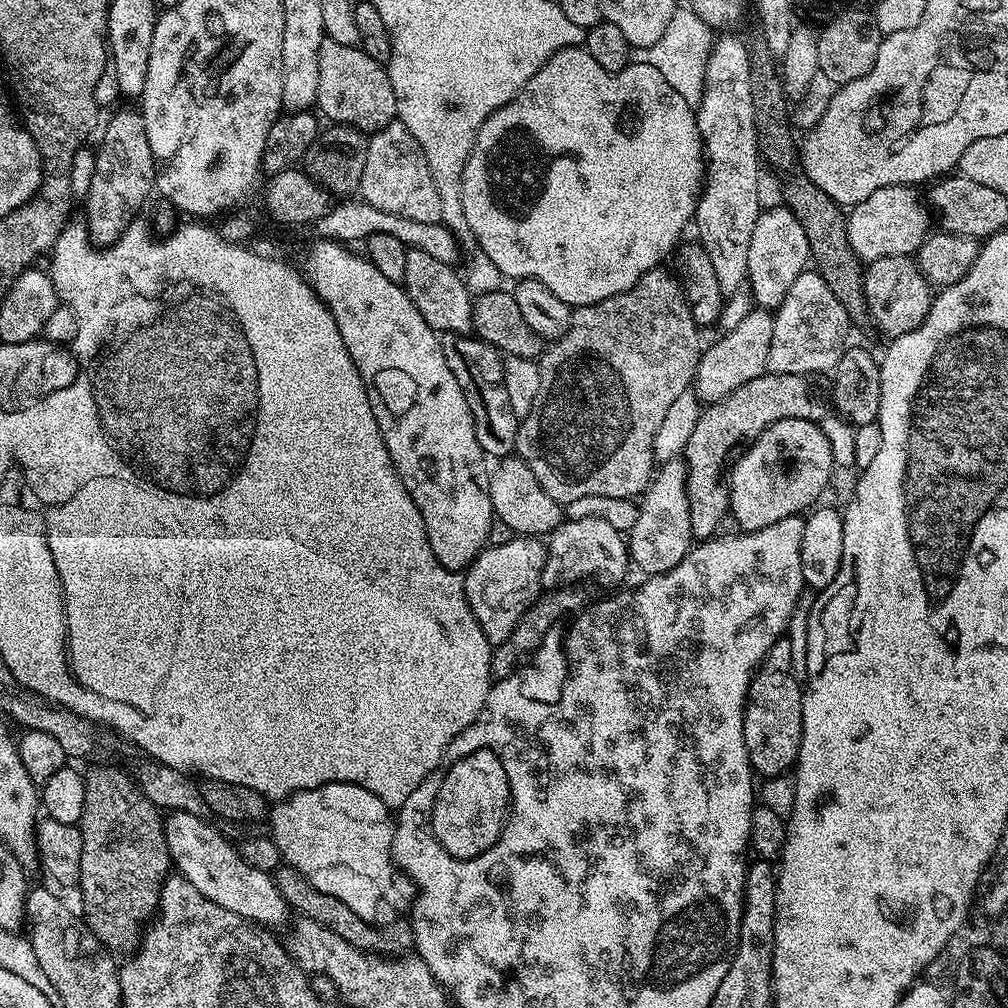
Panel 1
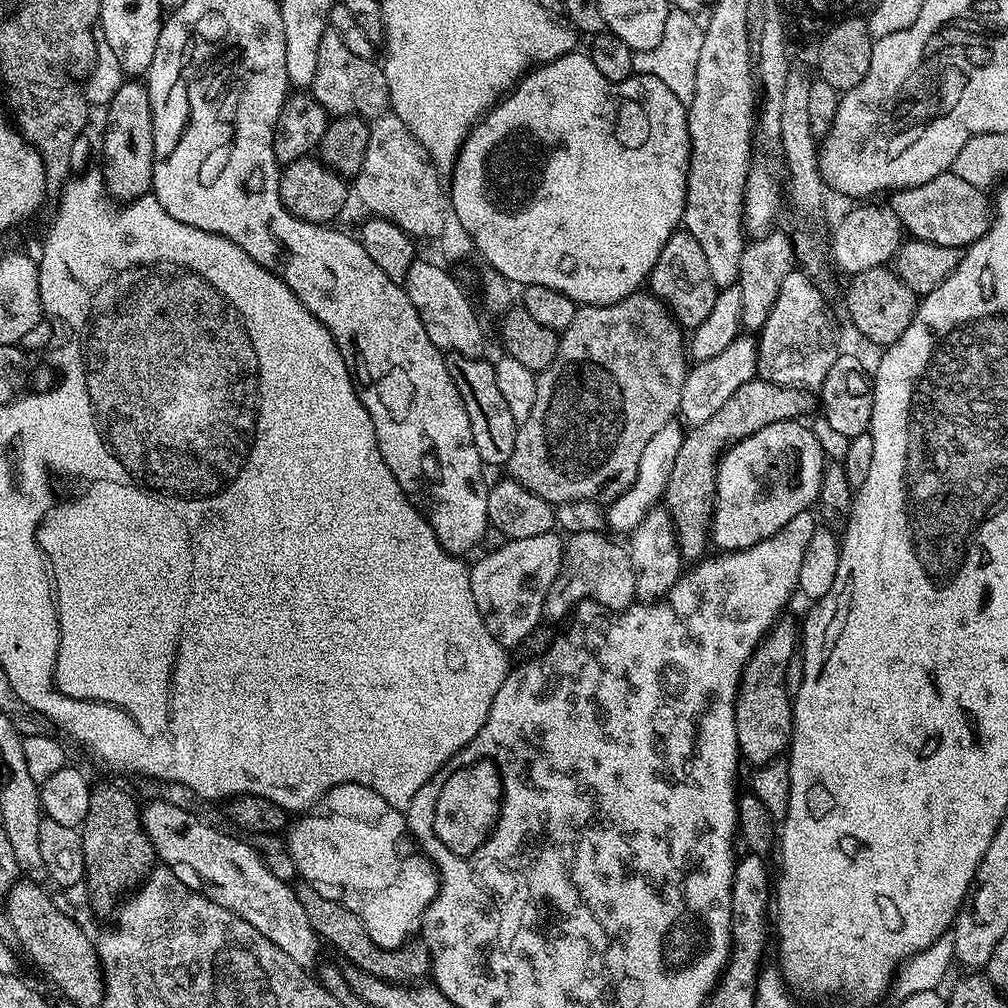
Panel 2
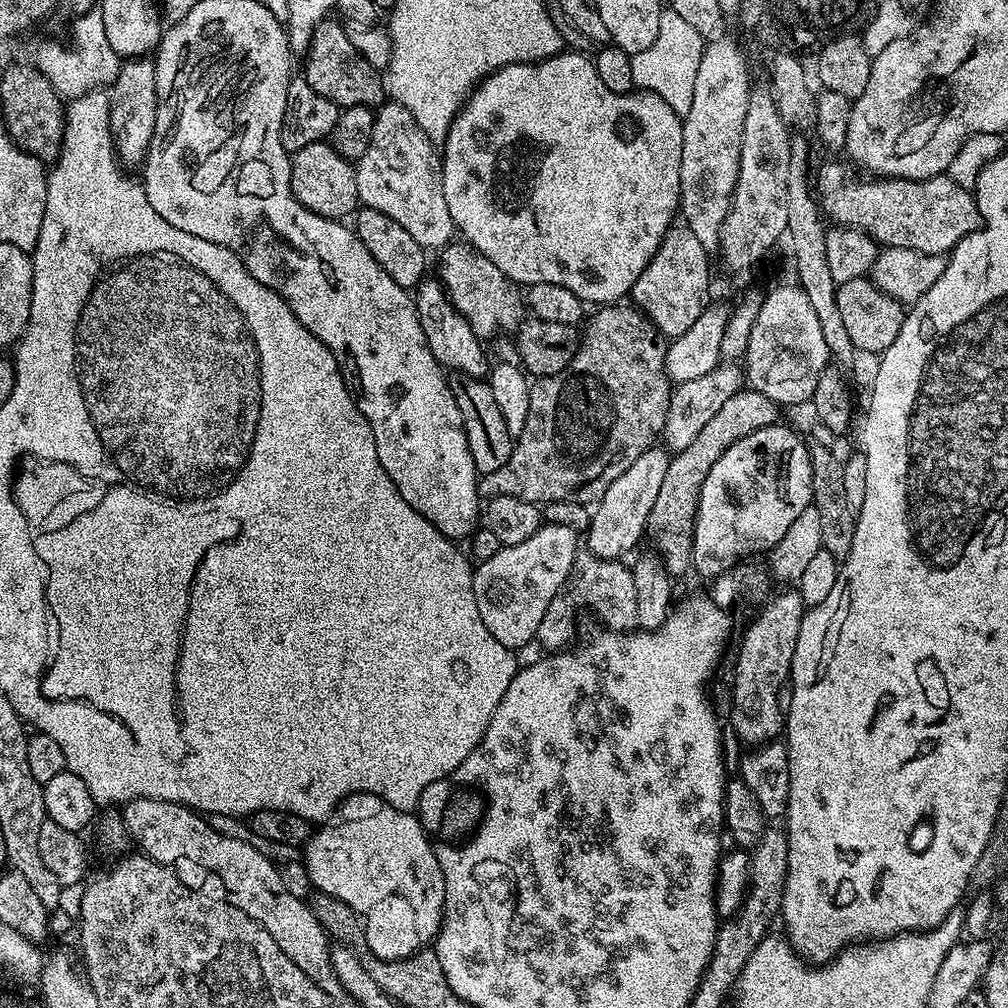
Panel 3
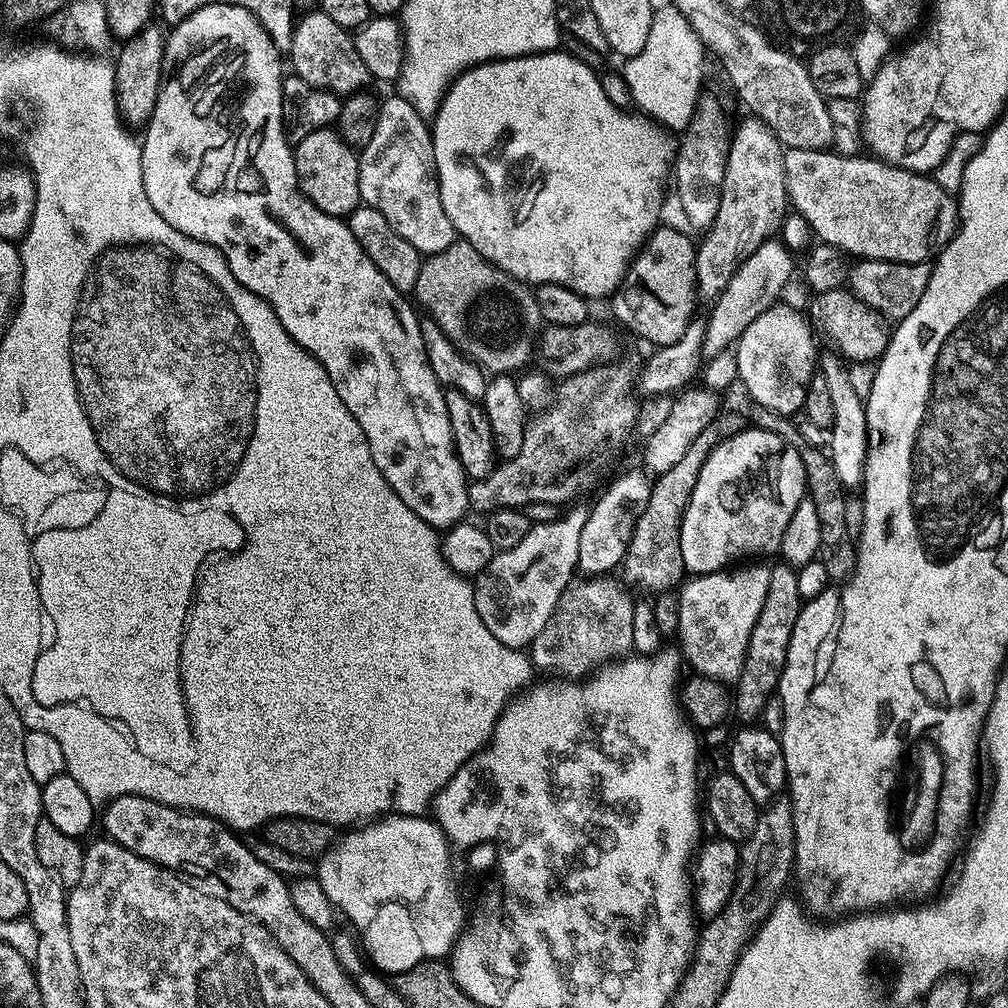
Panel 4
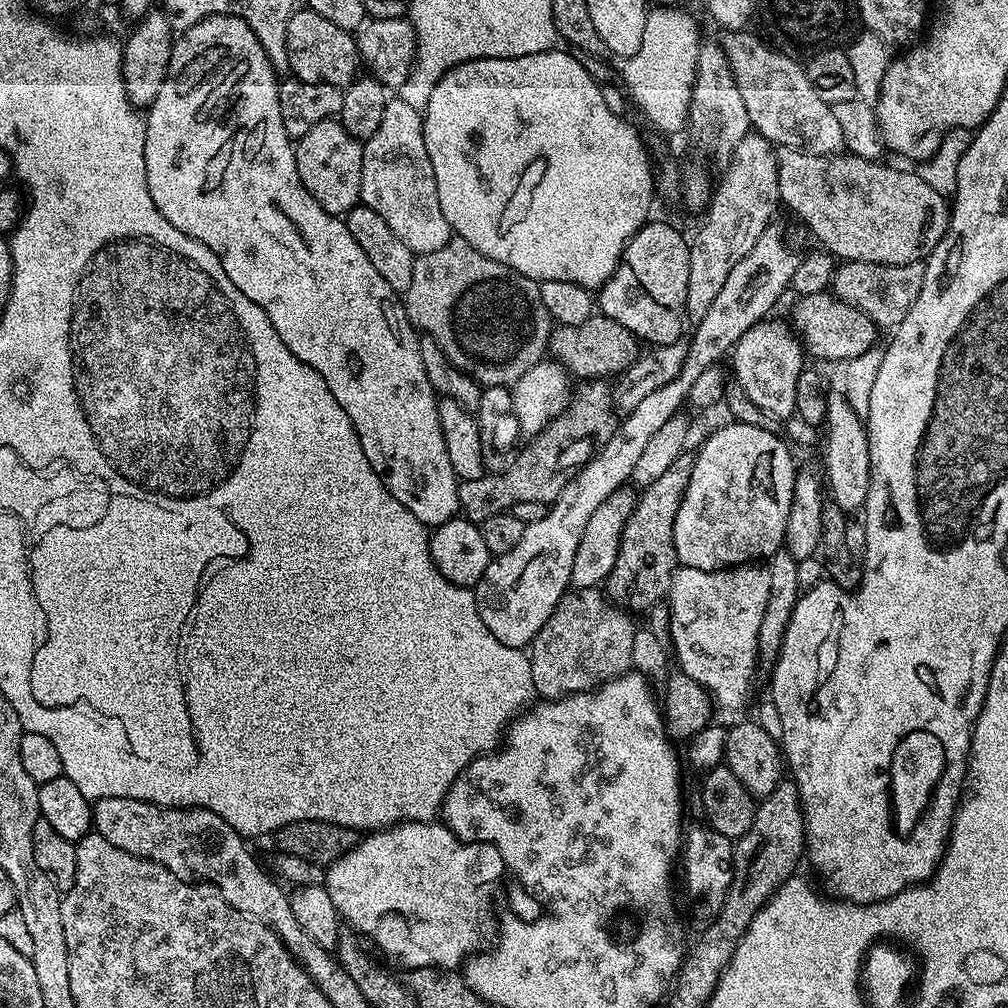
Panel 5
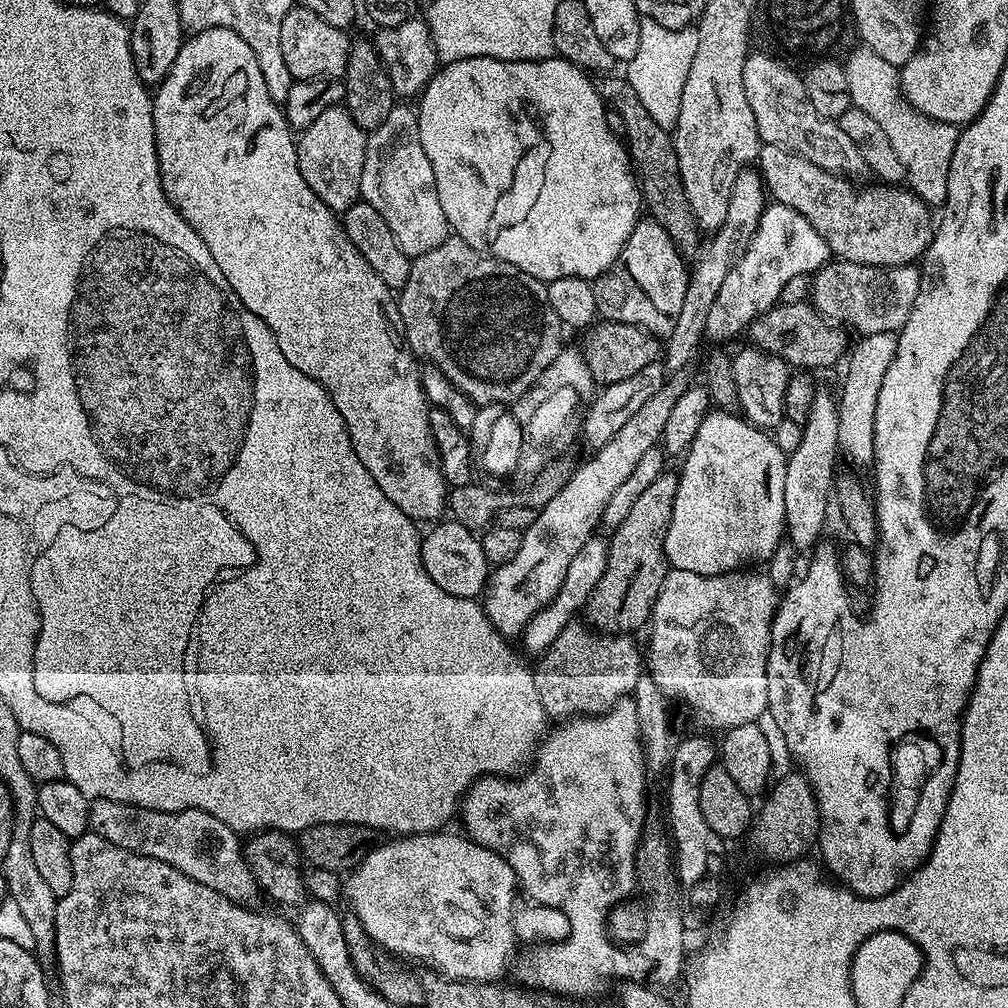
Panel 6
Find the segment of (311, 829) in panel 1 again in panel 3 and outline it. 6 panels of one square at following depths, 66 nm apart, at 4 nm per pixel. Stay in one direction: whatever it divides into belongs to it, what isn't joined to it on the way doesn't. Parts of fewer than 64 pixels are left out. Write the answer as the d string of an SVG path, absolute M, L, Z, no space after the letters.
M368 792L347 796L342 812L352 817L337 824L328 822L317 827L320 829L317 832L315 829L307 844L303 845L302 859L313 889L346 902L346 906L356 912L363 923L368 948L379 960L401 960L429 947L440 933L440 922L444 918L444 875L424 825L412 812L402 812L387 804L382 797Z

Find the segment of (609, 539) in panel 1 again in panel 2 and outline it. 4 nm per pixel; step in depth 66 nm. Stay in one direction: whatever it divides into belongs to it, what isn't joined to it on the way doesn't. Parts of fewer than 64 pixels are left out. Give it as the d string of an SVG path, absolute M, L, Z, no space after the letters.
M603 531L574 533L563 541L560 573L550 585L544 602L545 621L563 621L584 600L593 600L609 612L621 612L637 599L627 547L623 543L615 544L611 535L604 535Z

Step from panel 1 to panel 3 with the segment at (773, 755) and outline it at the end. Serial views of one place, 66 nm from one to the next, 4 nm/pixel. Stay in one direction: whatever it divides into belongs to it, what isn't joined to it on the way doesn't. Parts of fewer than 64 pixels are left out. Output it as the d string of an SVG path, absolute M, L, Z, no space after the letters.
M796 590L780 592L772 596L764 604L764 609L752 620L752 625L744 632L740 640L740 653L736 656L736 673L732 676L732 732L741 740L744 746L759 746L770 744L776 736L785 731L786 712L782 707L782 692L780 687L787 685L792 671L794 646L798 642L798 630L802 630L802 618L806 611L800 593Z

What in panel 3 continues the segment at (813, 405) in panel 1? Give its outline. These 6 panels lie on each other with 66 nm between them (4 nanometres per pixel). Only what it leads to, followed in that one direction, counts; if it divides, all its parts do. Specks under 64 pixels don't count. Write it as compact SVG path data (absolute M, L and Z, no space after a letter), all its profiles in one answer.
M743 387L734 394L734 398L726 398L726 402L698 430L694 442L686 446L686 450L675 453L669 459L666 479L662 482L662 490L658 490L658 498L654 502L654 510L650 510L647 539L656 543L658 559L672 578L677 578L684 571L692 568L692 539L694 538L694 522L698 514L698 498L702 494L702 482L706 482L706 474L742 438L754 434L754 430L762 430L766 426L777 423L781 419L781 409L766 394L756 392L750 387Z

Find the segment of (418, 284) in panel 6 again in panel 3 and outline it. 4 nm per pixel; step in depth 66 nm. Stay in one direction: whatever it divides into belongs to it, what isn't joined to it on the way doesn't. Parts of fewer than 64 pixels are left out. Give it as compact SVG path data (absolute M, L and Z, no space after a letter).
M453 242L439 249L440 273L438 279L444 293L456 308L456 312L474 330L481 341L488 342L499 332L515 333L526 319L526 296L521 285L511 280L490 258L486 258L467 242Z

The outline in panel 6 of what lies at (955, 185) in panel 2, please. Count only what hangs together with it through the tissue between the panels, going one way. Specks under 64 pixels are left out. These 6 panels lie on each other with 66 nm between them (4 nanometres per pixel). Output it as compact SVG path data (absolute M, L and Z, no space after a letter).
M764 144L761 147L758 171L767 195L775 203L798 210L798 214L802 214L802 218L806 218L806 222L810 222L810 226L814 226L814 230L822 234L833 257L879 268L896 268L900 264L916 264L933 238L933 209L908 186L889 186L880 182L875 185L877 188L864 188L859 192L852 185L855 183L851 179L822 170L822 166L814 166L814 162L773 144Z

